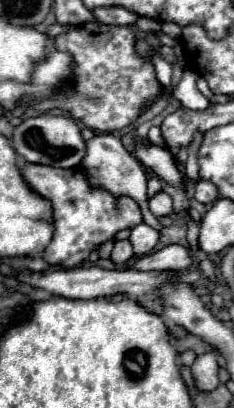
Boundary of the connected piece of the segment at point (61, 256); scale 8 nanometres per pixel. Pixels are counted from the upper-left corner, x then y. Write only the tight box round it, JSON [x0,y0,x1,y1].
[19,164,141,268]

